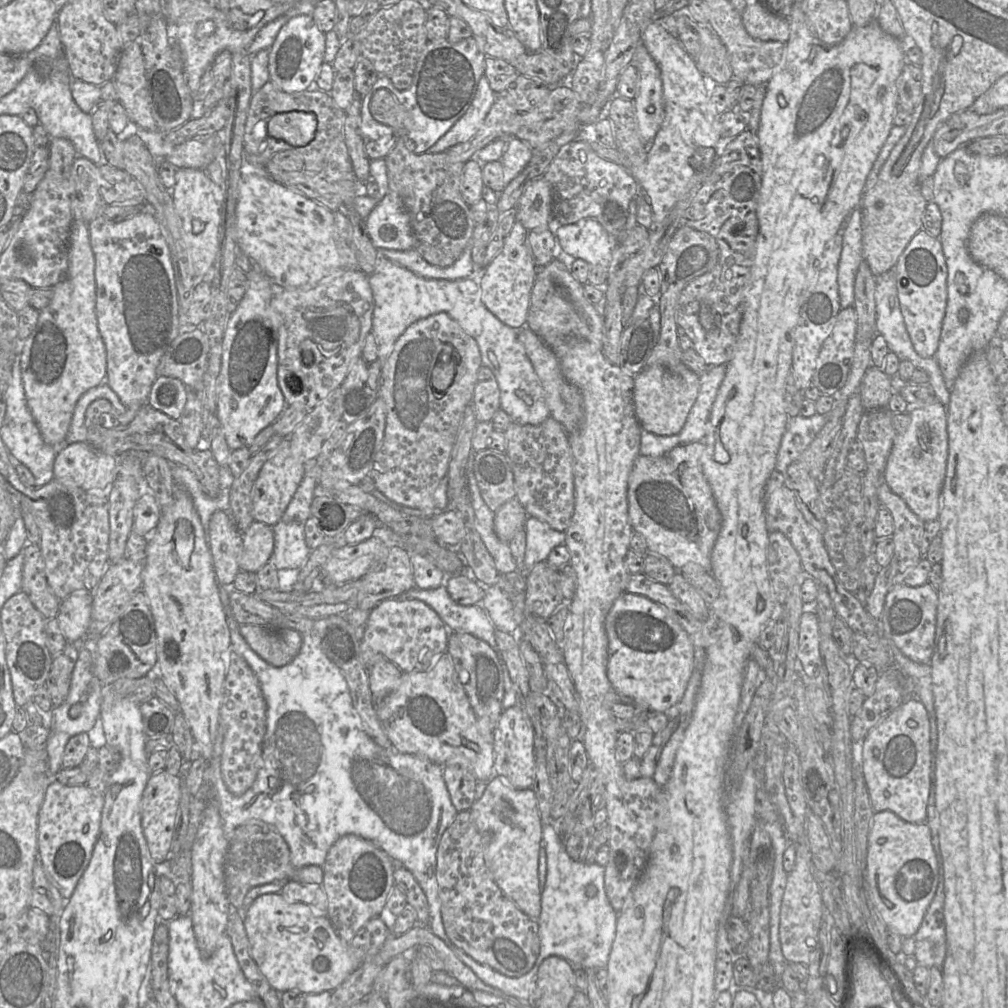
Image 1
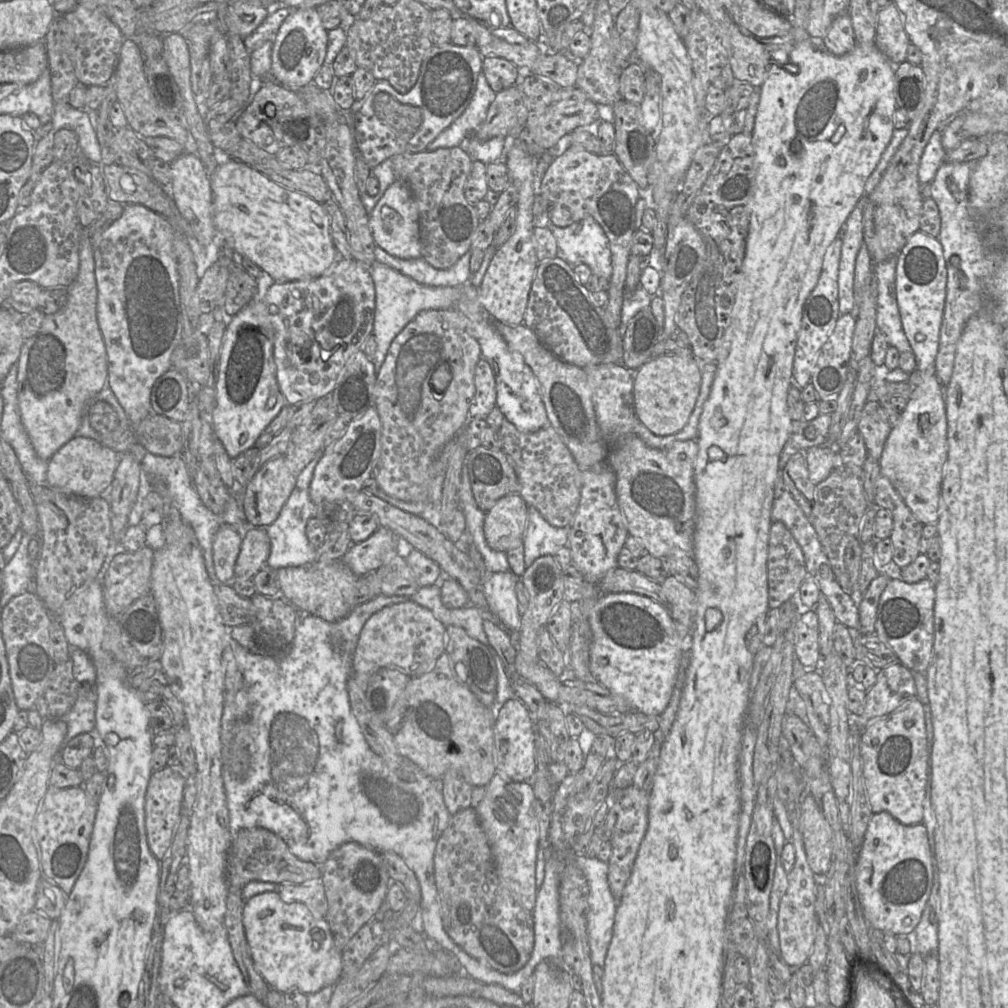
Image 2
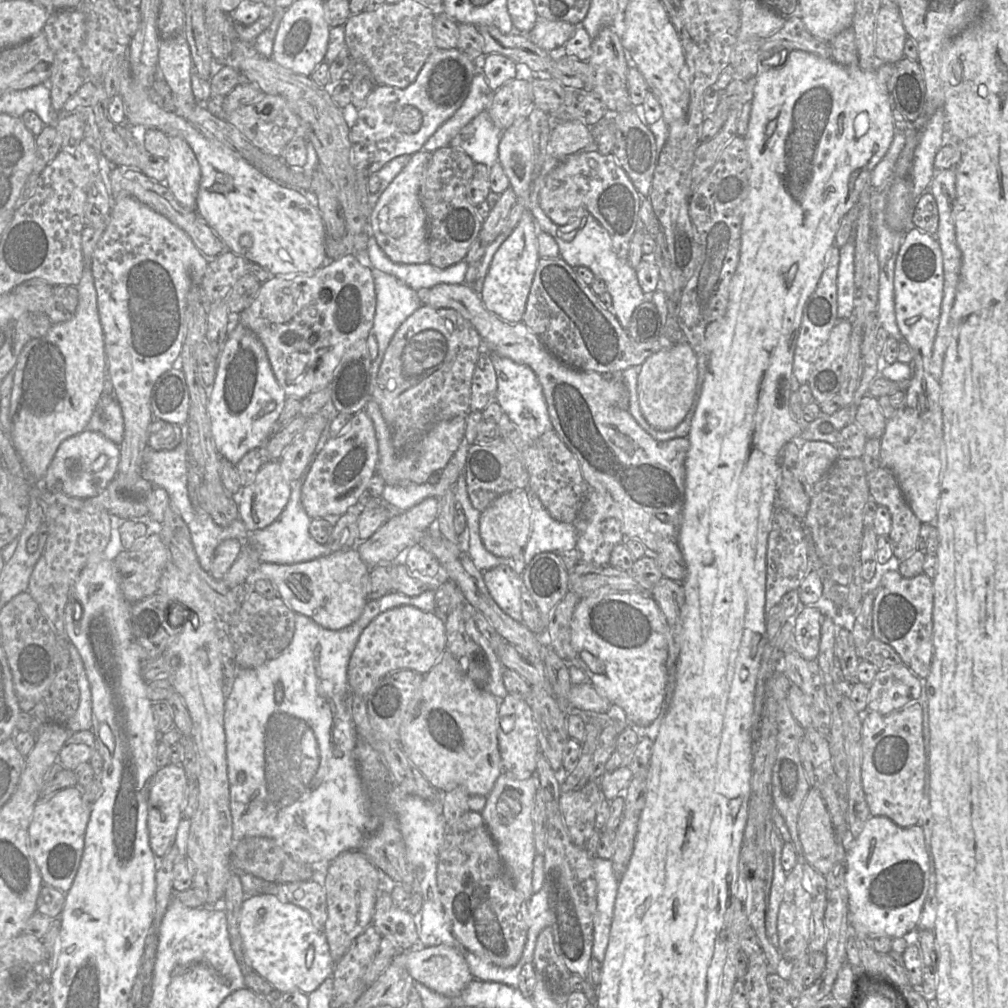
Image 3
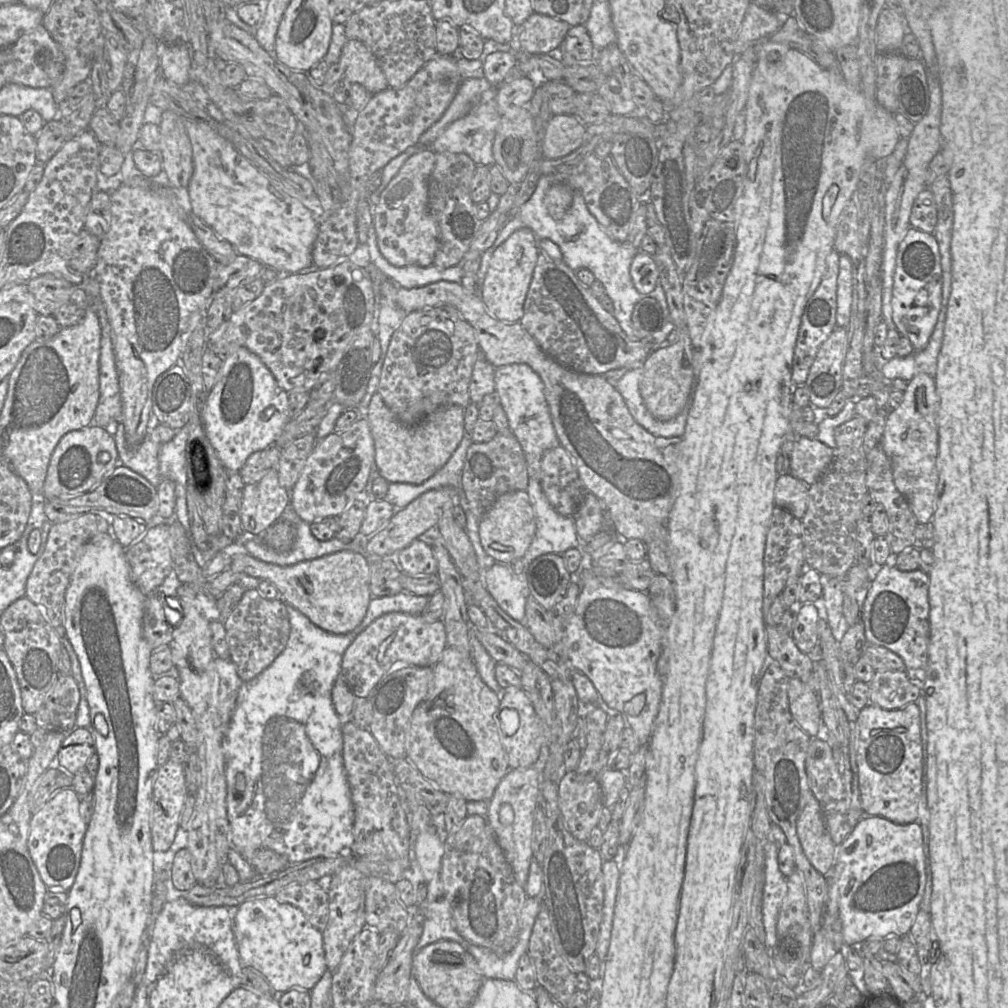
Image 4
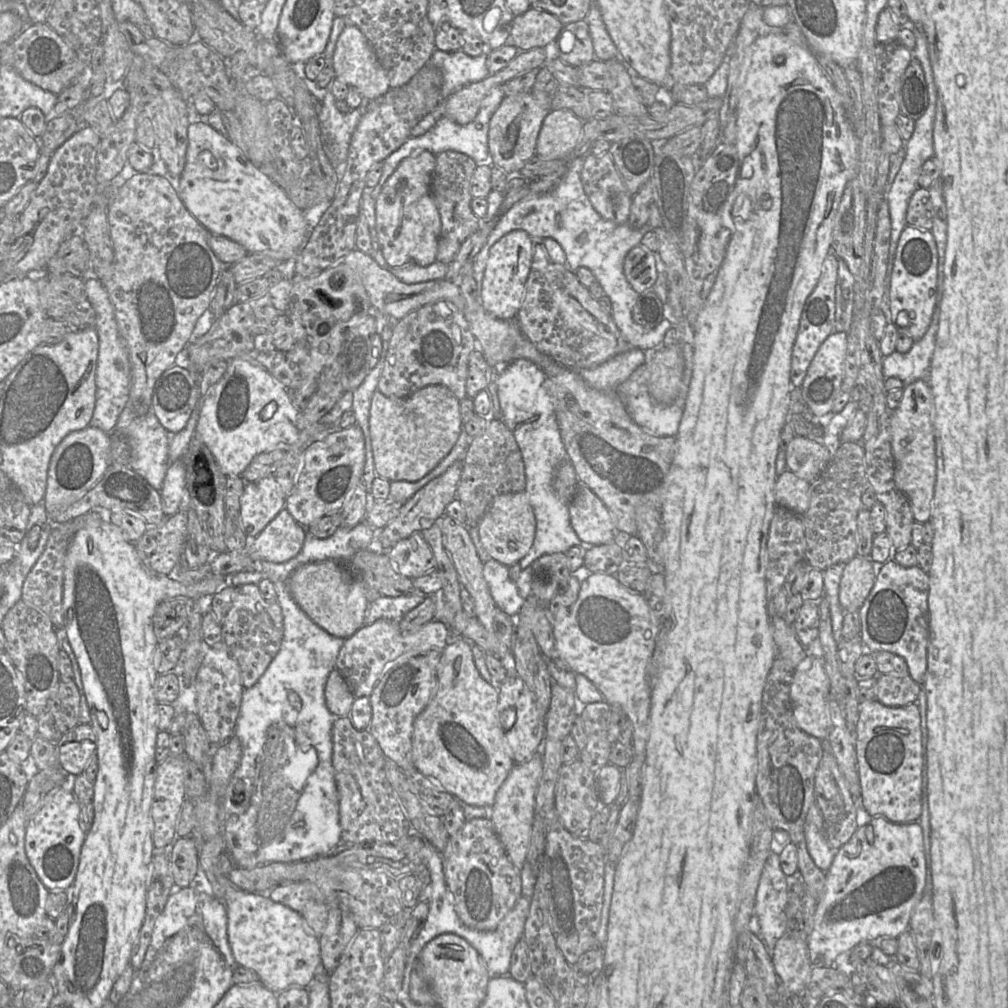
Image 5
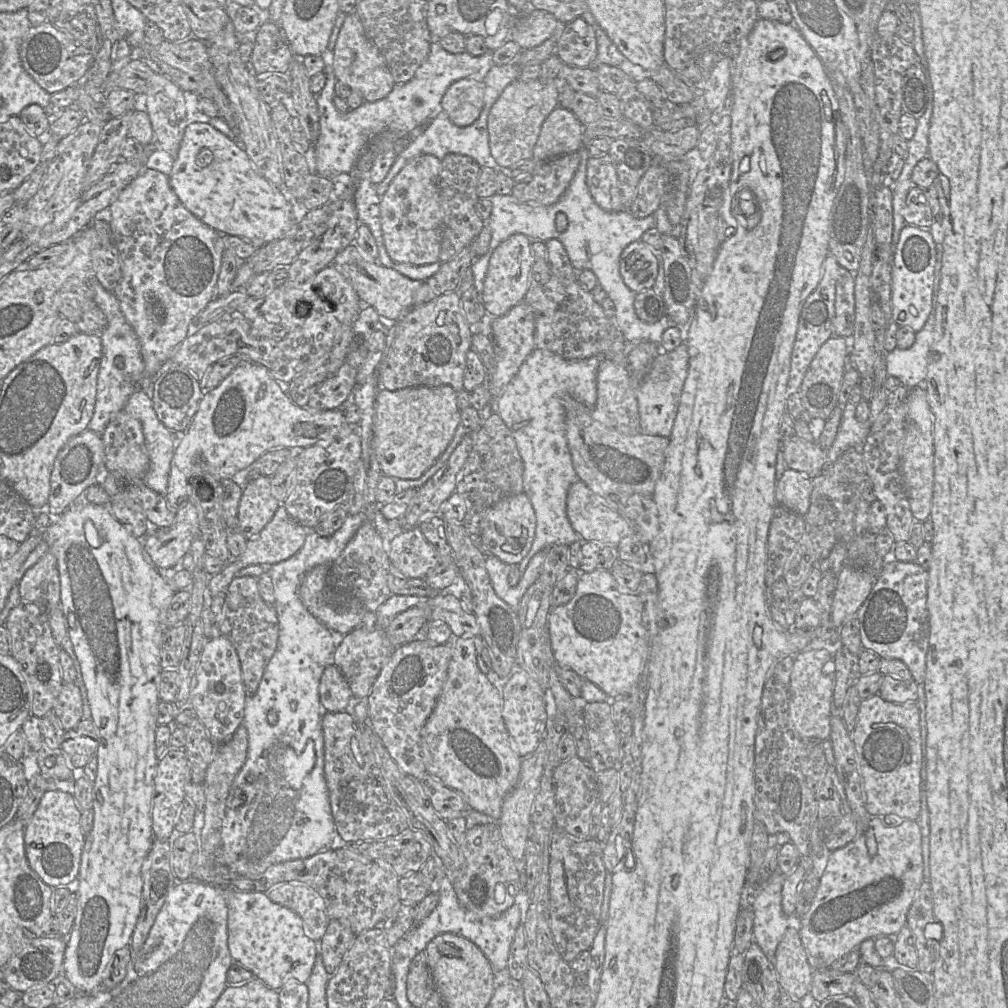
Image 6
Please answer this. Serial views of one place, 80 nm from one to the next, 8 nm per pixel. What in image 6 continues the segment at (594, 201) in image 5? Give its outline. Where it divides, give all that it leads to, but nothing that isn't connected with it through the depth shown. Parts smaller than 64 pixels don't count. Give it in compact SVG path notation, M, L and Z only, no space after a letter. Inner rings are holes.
M609 153L588 159L586 182L592 198L602 209L608 212L627 210Z

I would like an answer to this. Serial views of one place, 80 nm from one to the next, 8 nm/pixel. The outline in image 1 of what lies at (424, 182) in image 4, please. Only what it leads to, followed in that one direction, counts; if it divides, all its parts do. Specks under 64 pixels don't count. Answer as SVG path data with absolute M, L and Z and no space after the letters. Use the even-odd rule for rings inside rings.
M388 192L366 219L368 234L377 249L414 248L410 217L400 197Z

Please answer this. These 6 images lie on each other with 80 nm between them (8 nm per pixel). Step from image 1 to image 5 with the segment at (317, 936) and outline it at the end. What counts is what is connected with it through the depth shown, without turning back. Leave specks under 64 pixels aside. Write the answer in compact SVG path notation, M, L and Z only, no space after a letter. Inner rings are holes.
M222 832L204 843L199 852L199 866L204 870L211 884L213 895L221 900L227 909L228 940L236 963L255 971L260 982L276 995L291 987L307 988L322 963L319 938L307 929L298 912L282 903L274 902L266 894L246 892L231 883L228 875L220 872L219 857L224 850L225 839Z

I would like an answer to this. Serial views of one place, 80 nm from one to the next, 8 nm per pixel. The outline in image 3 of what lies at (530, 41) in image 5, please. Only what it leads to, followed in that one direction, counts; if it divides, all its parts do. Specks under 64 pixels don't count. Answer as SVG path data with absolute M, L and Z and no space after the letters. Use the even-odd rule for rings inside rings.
M538 16L528 38L538 47L552 51L563 47L571 38L577 26L565 21L551 21Z

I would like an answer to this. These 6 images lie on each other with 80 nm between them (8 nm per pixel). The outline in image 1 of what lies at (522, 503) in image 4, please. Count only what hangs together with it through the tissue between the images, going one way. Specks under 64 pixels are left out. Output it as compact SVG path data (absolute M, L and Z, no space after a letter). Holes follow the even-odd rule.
M516 497L505 502L494 516L494 531L498 538L509 542L520 529L525 528L527 516Z

